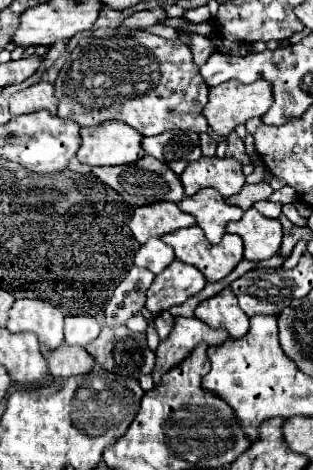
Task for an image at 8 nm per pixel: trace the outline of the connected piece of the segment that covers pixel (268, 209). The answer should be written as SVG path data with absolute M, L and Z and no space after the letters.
M264 200L264 202L256 202L254 204L254 208L260 212L260 214L264 214L264 216L268 216L268 218L278 218L280 216L280 204L274 204L274 202L268 202L268 200Z

